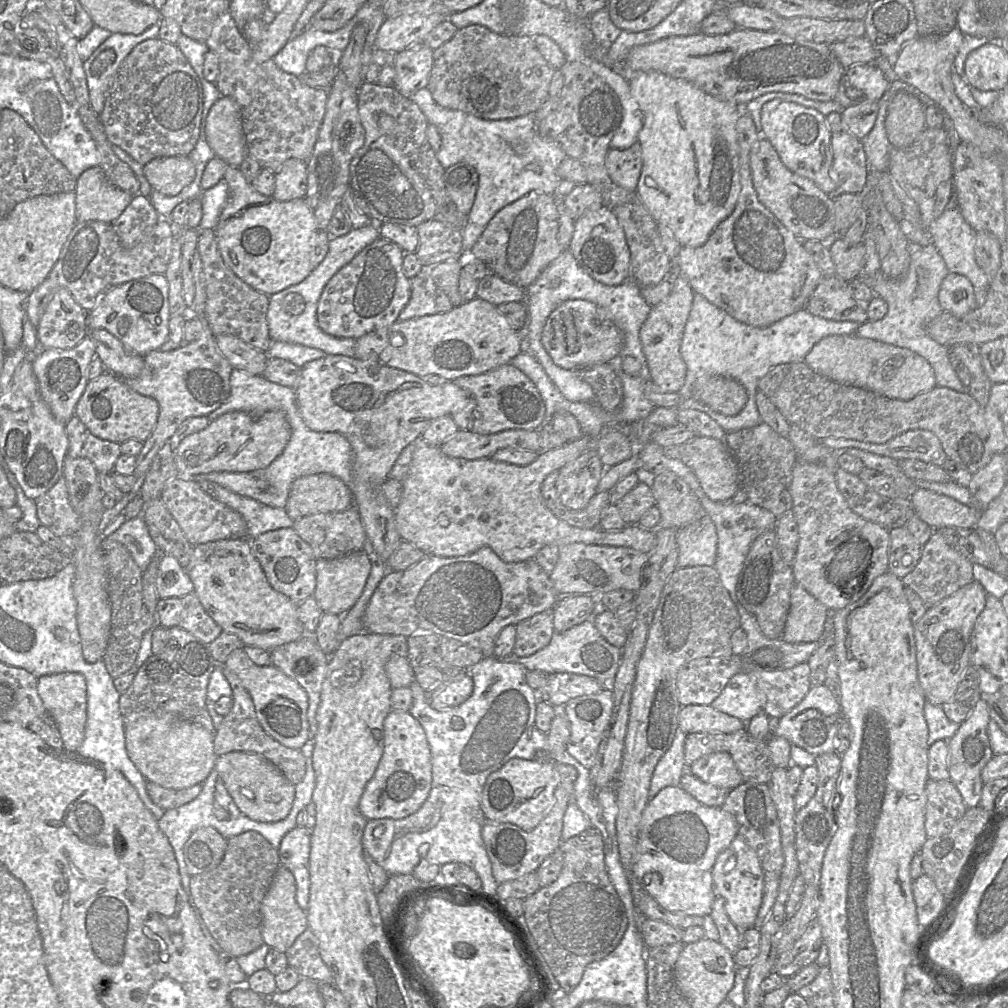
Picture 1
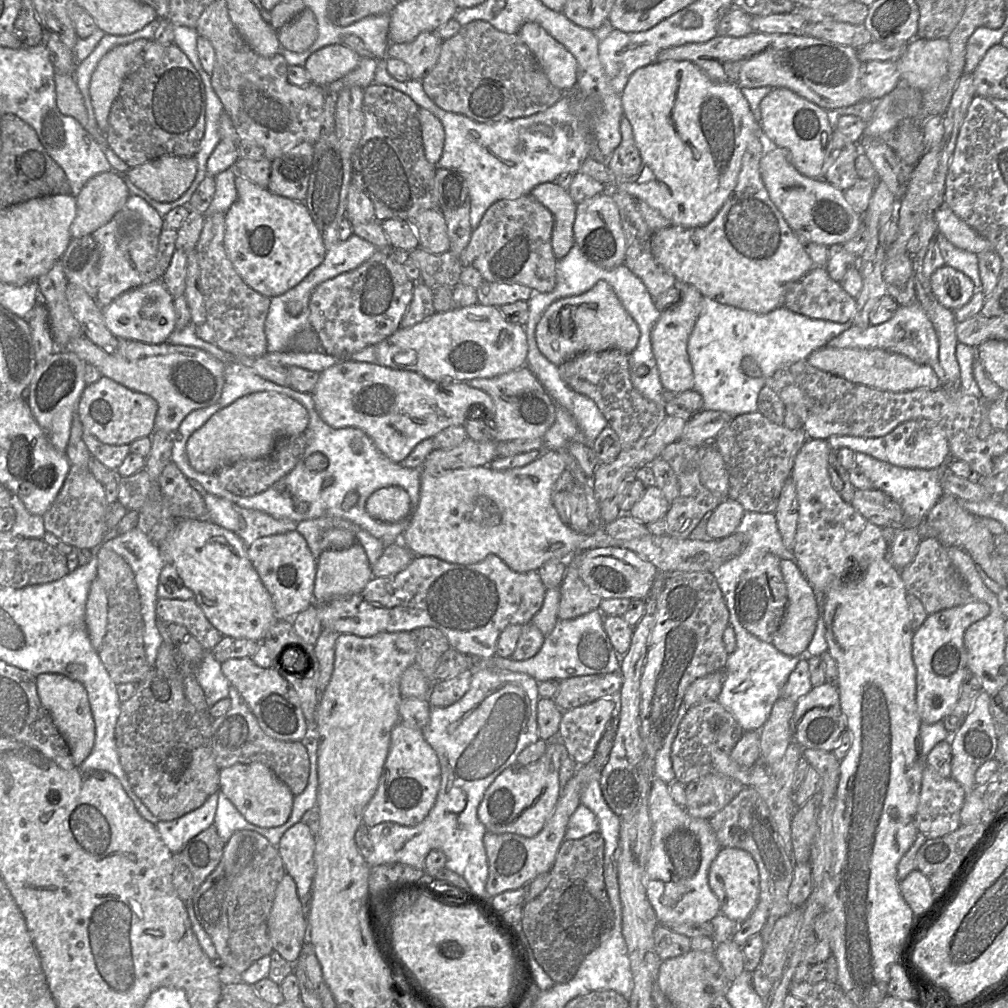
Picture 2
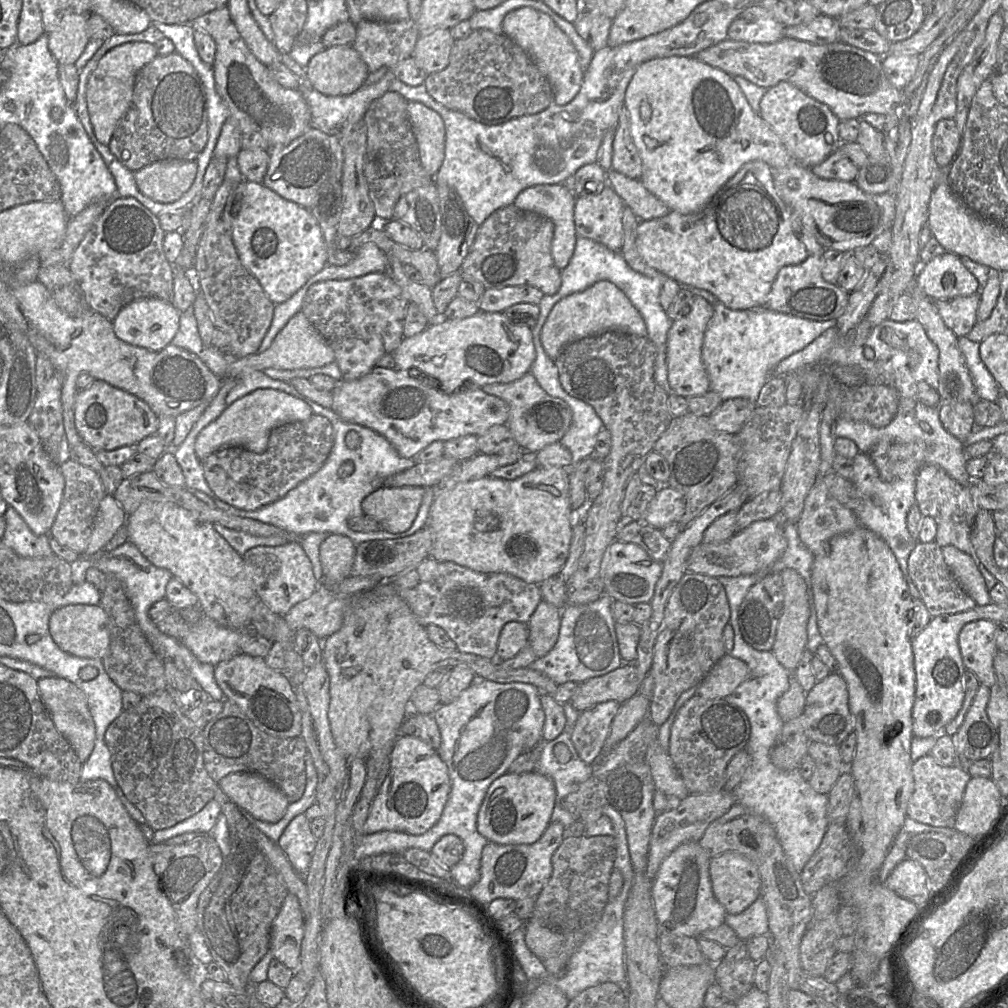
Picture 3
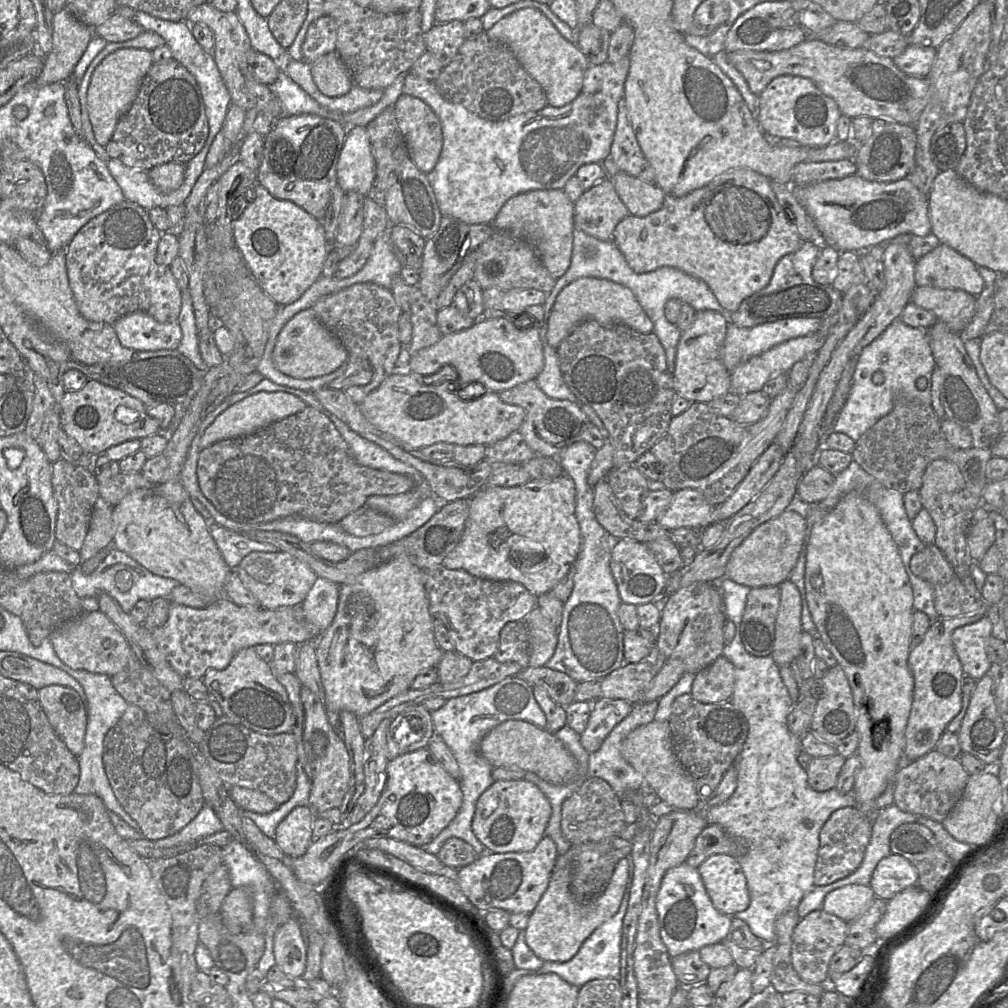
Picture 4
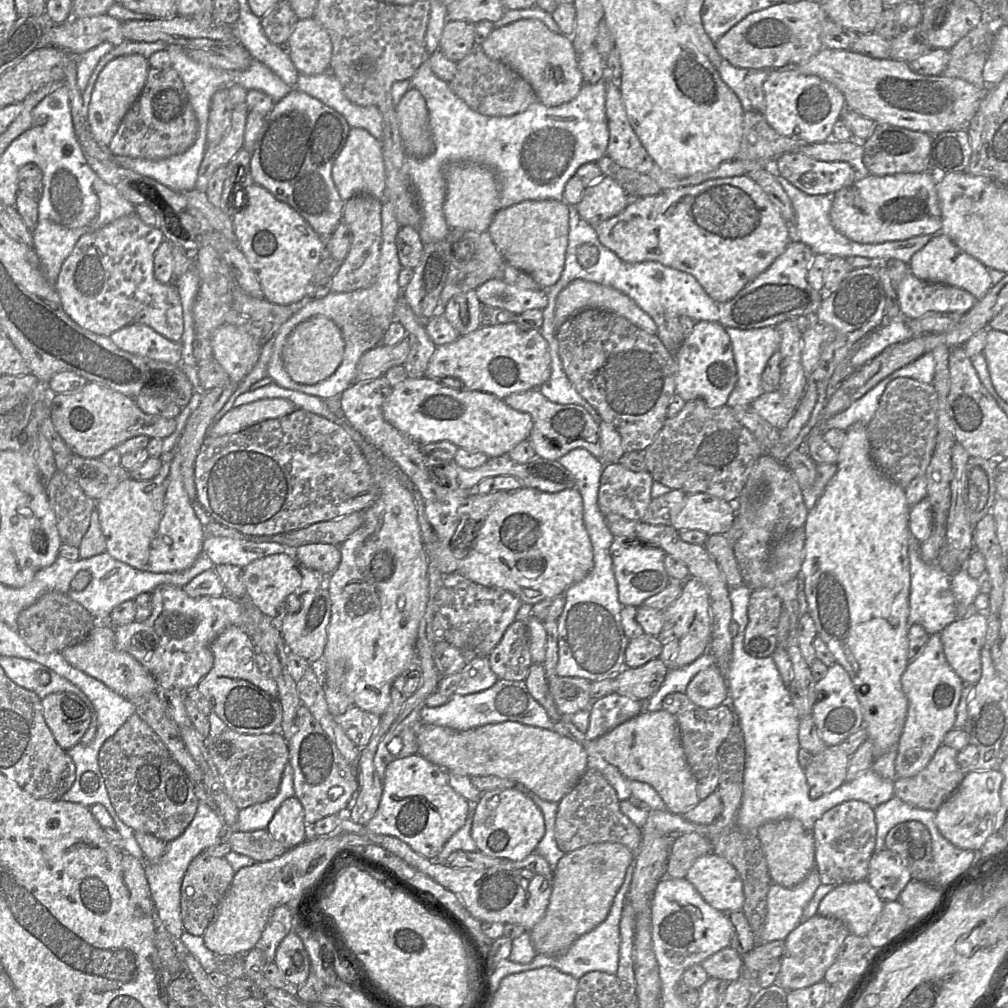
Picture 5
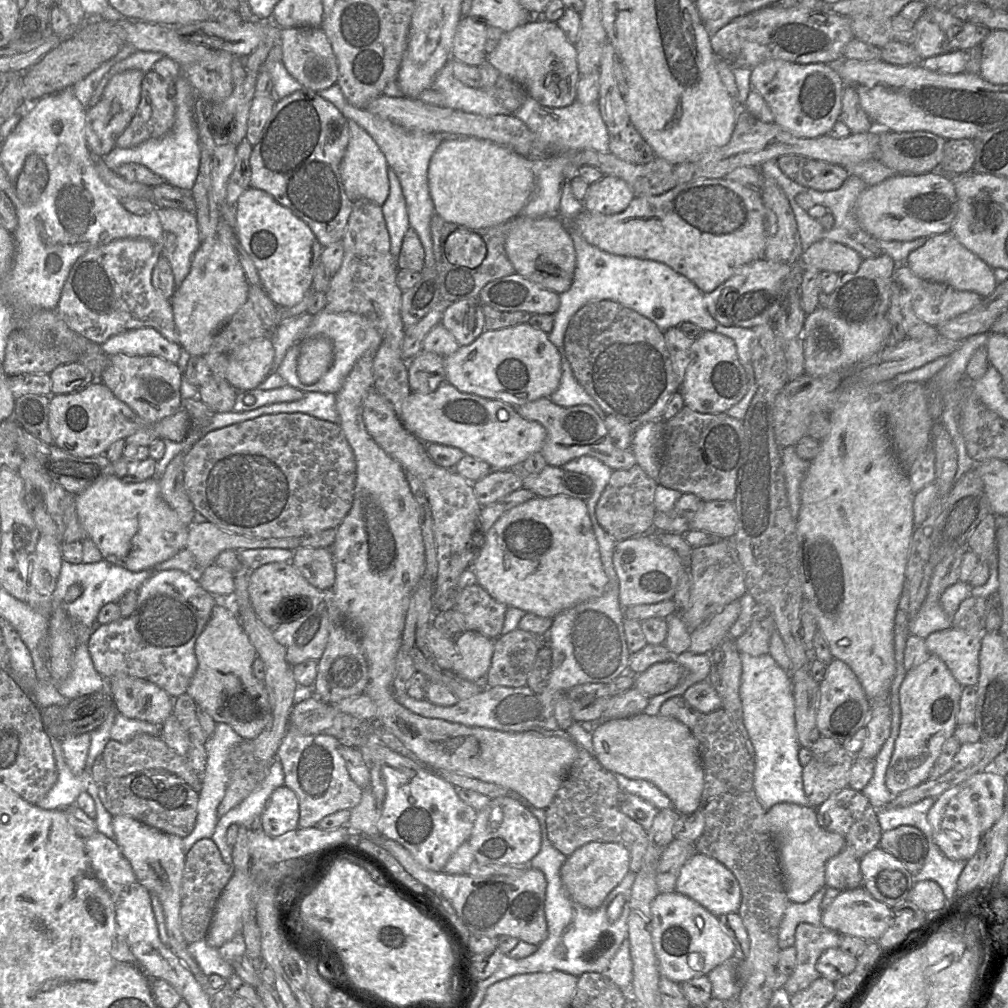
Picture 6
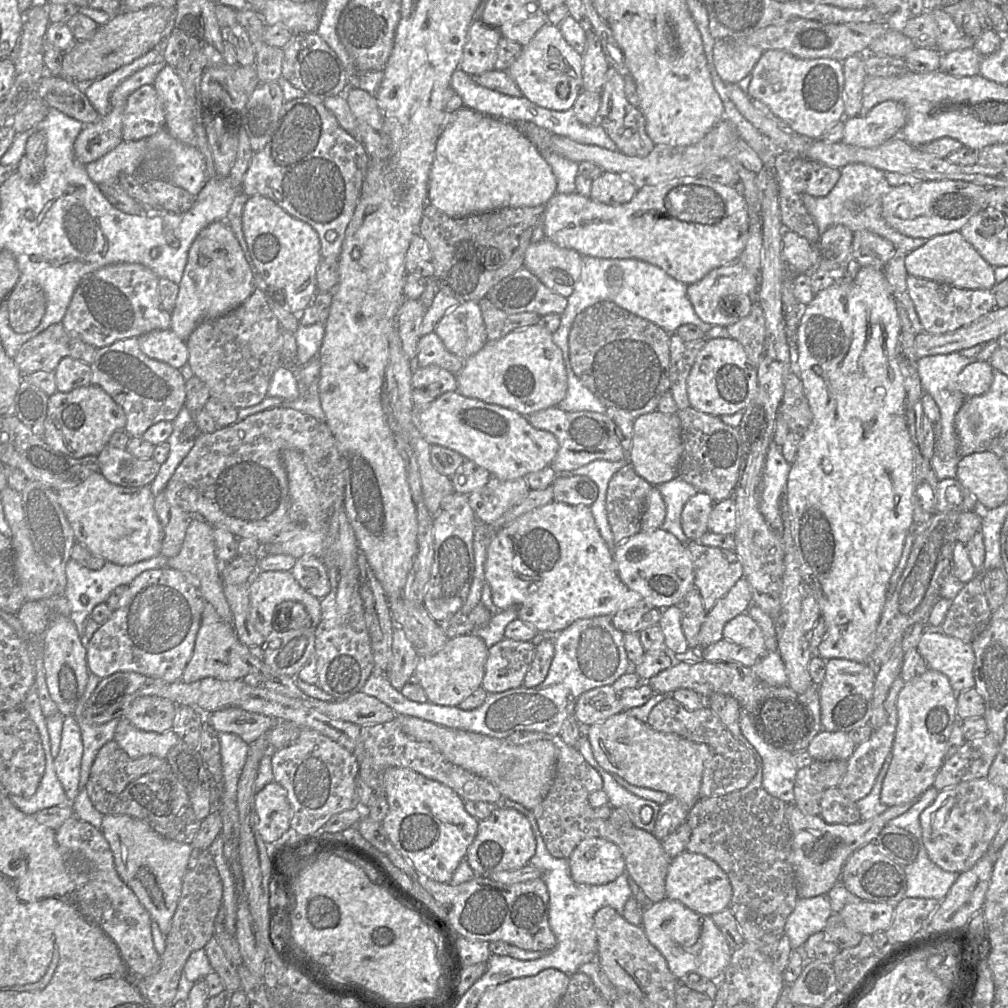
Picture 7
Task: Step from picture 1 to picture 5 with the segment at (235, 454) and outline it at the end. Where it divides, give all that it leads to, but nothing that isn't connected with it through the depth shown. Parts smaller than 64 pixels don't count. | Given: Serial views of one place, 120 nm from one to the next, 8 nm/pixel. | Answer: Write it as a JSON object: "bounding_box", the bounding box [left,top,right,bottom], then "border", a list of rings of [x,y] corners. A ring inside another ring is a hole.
{"bounding_box":[212,398,297,436],"border":[[[267,398],[232,408],[214,425],[212,436],[238,433],[268,419],[279,418],[297,410],[292,402],[283,398]]]}

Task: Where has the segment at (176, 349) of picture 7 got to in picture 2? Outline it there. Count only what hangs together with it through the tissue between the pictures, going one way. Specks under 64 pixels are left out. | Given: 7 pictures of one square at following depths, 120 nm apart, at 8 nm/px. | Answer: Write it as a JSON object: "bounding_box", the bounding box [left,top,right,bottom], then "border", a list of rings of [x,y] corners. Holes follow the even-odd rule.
{"bounding_box":[102,280,175,345],"border":[[[162,280],[153,281],[123,293],[102,309],[102,312],[107,328],[118,339],[160,345],[166,343],[175,330],[174,298]]]}

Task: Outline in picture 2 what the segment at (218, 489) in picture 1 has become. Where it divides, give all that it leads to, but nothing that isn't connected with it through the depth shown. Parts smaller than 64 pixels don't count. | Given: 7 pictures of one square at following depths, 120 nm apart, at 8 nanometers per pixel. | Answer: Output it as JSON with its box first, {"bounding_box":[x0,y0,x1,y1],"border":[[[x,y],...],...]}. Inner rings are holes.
{"bounding_box":[203,493,297,547],"border":[[[209,493],[203,499],[210,514],[209,522],[235,533],[246,547],[258,538],[296,530],[297,522],[293,520],[274,518],[258,510],[245,509]]]}

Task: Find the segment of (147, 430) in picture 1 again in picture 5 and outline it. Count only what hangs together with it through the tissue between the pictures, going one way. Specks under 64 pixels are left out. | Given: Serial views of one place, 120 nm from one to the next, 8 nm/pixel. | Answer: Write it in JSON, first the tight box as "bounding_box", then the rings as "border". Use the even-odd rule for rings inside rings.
{"bounding_box":[49,382,176,458],"border":[[[88,382],[82,390],[70,393],[49,394],[51,421],[72,453],[83,458],[100,458],[126,440],[145,435],[165,439],[176,429],[175,418],[144,413],[134,401],[109,387]]]}

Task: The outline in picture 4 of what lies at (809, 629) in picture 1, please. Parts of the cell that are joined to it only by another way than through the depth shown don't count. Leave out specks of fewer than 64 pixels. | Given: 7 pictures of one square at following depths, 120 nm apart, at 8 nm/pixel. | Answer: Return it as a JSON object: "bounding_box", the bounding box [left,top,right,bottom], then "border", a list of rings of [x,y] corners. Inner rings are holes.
{"bounding_box":[771,579,801,666],"border":[[[787,579],[780,585],[780,605],[775,622],[775,639],[771,657],[778,666],[791,665],[800,654],[801,595],[797,586]]]}

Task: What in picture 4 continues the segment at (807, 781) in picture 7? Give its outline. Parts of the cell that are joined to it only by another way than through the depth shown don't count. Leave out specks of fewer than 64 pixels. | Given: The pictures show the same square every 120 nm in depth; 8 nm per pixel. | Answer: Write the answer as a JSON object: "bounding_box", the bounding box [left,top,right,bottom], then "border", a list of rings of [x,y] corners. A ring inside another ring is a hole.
{"bounding_box":[806,753,845,792],"border":[[[839,753],[832,756],[812,758],[806,770],[810,787],[817,792],[835,788],[845,759]]]}

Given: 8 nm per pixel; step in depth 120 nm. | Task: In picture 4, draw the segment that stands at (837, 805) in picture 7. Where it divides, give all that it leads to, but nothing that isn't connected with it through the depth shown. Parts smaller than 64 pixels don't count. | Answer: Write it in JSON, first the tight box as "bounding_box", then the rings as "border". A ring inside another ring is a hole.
{"bounding_box":[814,806,872,885],"border":[[[858,806],[843,807],[834,811],[820,830],[814,885],[828,885],[855,872],[863,860],[871,832],[872,821]]]}

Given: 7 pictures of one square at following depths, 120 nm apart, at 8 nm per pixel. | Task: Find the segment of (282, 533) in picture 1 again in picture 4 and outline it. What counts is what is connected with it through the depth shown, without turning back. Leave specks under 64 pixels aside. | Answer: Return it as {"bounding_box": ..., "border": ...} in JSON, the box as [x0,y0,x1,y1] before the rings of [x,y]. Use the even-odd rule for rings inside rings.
{"bounding_box":[233,551,319,610],"border":[[[284,551],[252,552],[233,570],[256,597],[260,607],[268,610],[300,605],[319,578],[307,564]]]}

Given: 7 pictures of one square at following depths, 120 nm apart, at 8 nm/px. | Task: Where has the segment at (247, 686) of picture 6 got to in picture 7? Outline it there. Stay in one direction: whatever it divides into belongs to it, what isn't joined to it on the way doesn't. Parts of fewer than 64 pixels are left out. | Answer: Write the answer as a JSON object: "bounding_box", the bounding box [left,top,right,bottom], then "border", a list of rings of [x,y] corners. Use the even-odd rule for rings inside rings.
{"bounding_box":[180,603,279,745],"border":[[[206,603],[193,652],[180,678],[181,681],[192,683],[207,677],[225,681],[242,680],[250,673],[260,674],[259,660],[239,641],[233,624],[224,621],[215,608],[210,603]],[[227,707],[205,715],[205,721],[218,733],[236,734],[249,745],[270,731],[279,720],[238,707]]]}

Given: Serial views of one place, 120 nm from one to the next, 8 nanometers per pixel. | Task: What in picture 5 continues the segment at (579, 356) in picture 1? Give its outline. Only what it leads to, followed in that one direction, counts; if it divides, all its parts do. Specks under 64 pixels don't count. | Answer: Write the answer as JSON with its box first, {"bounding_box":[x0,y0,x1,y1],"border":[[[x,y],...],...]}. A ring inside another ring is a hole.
{"bounding_box":[554,279,657,334],"border":[[[574,279],[558,294],[554,313],[556,332],[568,319],[586,309],[600,309],[615,313],[650,334],[657,333],[656,323],[630,297],[613,287],[583,279]]]}

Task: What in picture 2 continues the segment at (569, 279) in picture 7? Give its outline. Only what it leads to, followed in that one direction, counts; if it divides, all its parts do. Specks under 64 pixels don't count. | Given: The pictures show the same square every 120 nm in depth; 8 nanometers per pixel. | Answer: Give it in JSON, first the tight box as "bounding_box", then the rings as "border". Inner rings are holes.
{"bounding_box":[530,181,577,260],"border":[[[555,181],[538,184],[531,190],[530,195],[548,208],[554,217],[551,243],[553,253],[559,260],[575,244],[573,224],[577,203],[569,191]]]}

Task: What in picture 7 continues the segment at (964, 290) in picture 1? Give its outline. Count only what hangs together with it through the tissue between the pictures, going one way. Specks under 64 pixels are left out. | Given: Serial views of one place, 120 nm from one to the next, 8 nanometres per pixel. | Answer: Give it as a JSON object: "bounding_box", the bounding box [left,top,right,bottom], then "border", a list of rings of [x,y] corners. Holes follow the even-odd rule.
{"bounding_box":[905,231,997,289],"border":[[[953,231],[928,239],[924,245],[905,257],[908,275],[946,283],[963,289],[991,289],[997,284],[994,268],[968,243],[962,234]]]}

